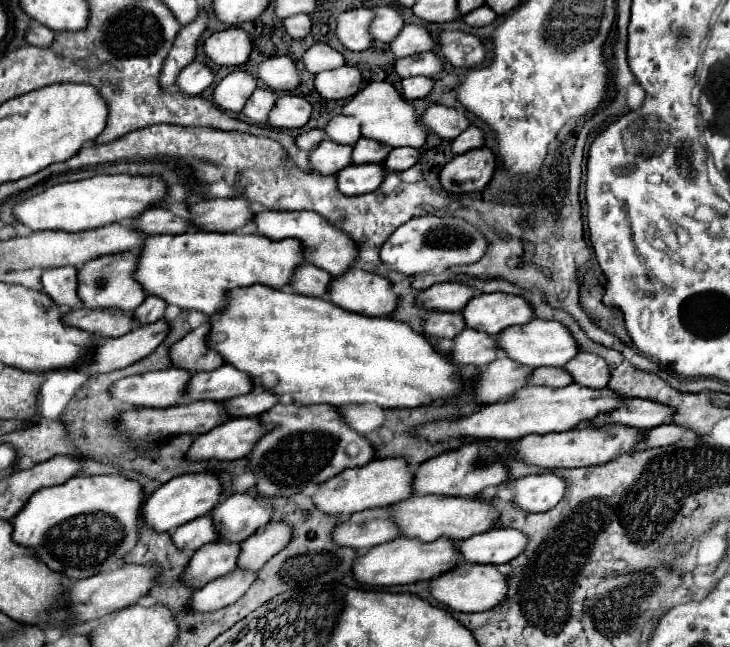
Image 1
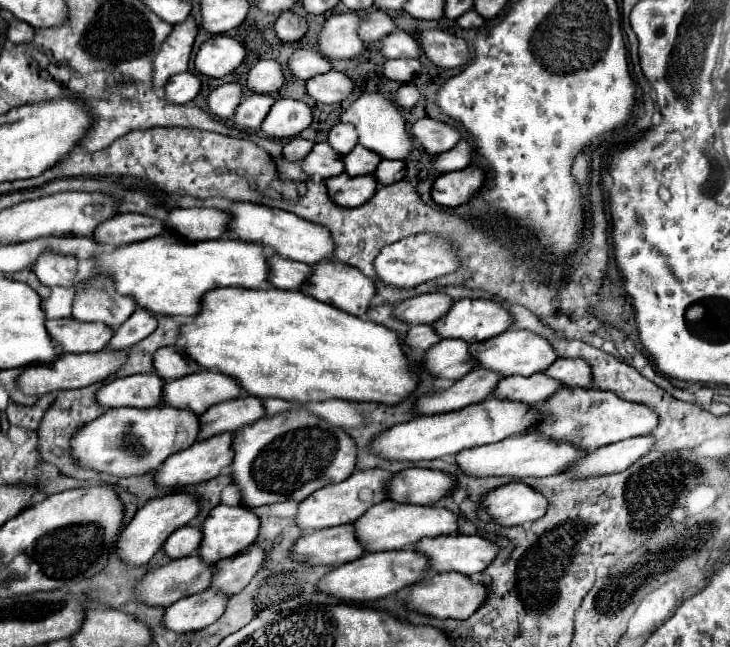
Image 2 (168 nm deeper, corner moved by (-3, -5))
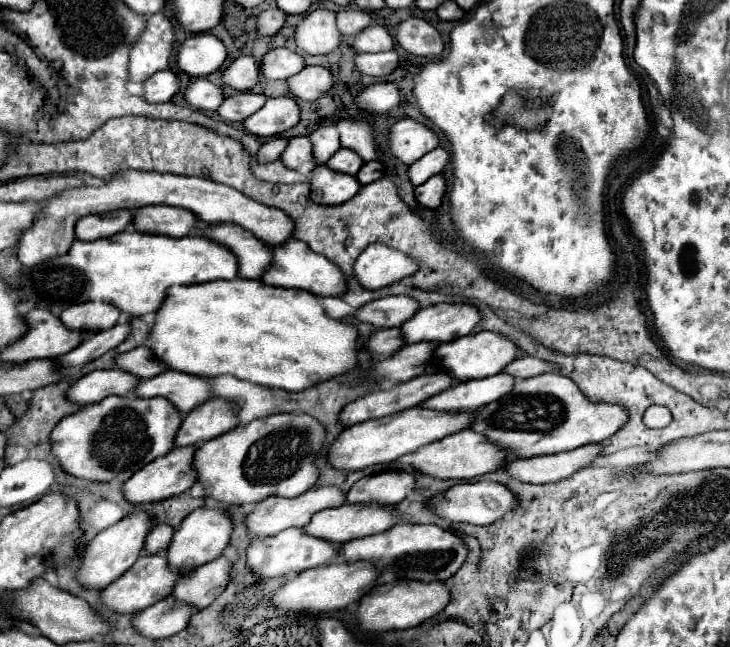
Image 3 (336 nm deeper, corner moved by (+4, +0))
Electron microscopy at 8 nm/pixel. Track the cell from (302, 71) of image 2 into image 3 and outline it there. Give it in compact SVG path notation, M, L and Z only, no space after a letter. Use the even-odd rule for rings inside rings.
M275 48L263 56L261 74L267 80L287 80L289 76L297 74L303 66L305 66L305 60L301 54L287 48Z

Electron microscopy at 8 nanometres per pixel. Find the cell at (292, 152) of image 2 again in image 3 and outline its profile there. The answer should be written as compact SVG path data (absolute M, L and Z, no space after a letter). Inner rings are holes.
M273 138L273 140L265 142L257 152L257 162L261 162L261 164L275 162L281 156L281 152L285 150L285 146L287 146L285 138Z

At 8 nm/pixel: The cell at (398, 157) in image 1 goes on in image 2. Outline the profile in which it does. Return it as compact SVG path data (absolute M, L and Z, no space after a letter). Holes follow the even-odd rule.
M382 159L374 177L378 183L382 185L388 185L388 183L394 183L394 181L400 181L404 179L406 175L406 169L404 169L404 163L402 161L388 161L388 159Z

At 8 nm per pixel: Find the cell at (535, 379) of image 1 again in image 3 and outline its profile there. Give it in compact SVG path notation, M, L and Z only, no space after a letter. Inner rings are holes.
M495 374L479 380L469 380L469 382L459 382L455 388L449 388L447 392L439 392L439 396L431 396L421 404L421 408L429 410L455 410L455 412L471 412L477 410L483 404L495 402L507 392L511 392L515 384L513 376L507 374Z

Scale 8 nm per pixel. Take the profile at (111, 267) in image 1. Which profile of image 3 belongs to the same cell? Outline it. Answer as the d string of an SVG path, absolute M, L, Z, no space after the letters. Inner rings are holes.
M83 302L69 306L61 314L61 322L69 330L85 330L85 332L101 332L117 324L119 310L105 302Z

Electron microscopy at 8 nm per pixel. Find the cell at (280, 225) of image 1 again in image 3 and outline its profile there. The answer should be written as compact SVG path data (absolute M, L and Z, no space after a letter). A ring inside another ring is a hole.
M117 172L117 176L105 180L101 186L79 186L79 188L67 188L67 192L59 192L59 196L53 196L47 200L37 220L31 228L27 228L21 234L17 258L25 266L37 266L41 262L47 262L55 256L61 256L71 246L71 230L77 222L77 218L95 214L95 212L113 212L113 210L133 210L141 206L149 205L177 206L191 210L199 220L209 224L219 222L233 222L249 230L253 236L267 244L283 244L293 236L293 222L285 216L279 208L263 206L245 194L237 192L235 188L217 184L207 178L195 178L195 176L181 176L181 174L159 174L159 172Z

